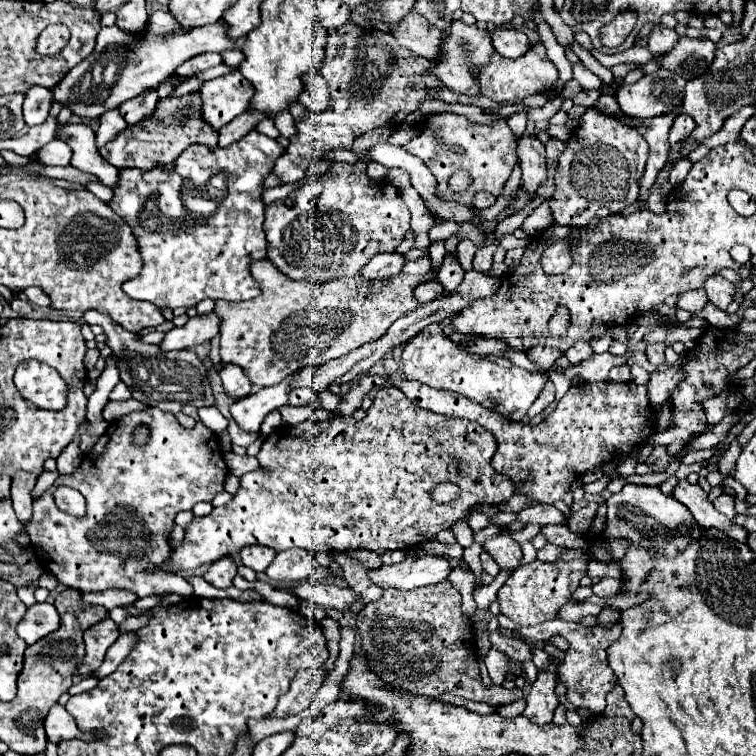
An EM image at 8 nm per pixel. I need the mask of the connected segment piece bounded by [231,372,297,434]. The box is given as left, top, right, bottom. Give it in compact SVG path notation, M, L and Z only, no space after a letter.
M291 372L283 382L275 384L275 386L267 386L257 390L255 394L249 394L247 398L237 400L231 406L231 416L235 418L235 422L251 432L251 434L259 434L259 426L263 422L263 418L271 412L277 410L279 406L287 404L289 394L293 390L293 382L295 382L297 372Z

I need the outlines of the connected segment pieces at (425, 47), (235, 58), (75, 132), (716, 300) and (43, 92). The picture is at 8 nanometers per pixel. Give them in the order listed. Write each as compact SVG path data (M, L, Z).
M411 10L401 22L389 24L391 34L395 40L415 52L417 56L423 56L427 60L433 60L437 54L437 44L445 36L443 30L437 30L435 26L429 26L429 22L415 10Z
M225 50L221 56L223 56L223 62L225 62L225 64L235 66L235 68L245 60L245 54L243 54L241 50Z
M57 122L57 138L69 144L73 150L71 166L89 172L97 176L103 184L113 188L113 182L117 182L117 168L105 162L105 158L99 154L95 132L89 124L59 124Z
M713 274L713 276L705 278L705 292L707 292L709 302L715 304L721 310L725 310L735 300L733 284L719 274Z
M31 86L25 92L25 104L23 104L23 116L27 126L43 124L49 116L51 106L53 106L53 92L43 86Z

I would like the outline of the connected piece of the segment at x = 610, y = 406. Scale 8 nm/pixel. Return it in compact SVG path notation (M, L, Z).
M393 374L391 384L405 390L405 394L421 408L475 420L481 426L489 426L491 434L497 440L497 452L491 458L491 466L499 474L509 476L515 484L515 496L499 506L499 510L503 512L519 512L527 508L527 498L535 498L547 504L563 500L573 480L579 480L585 472L599 468L607 462L621 460L643 440L649 440L655 426L647 388L635 382L607 380L571 386L569 392L559 400L557 408L531 430L523 430L523 424L501 418L501 414L485 410L485 406L471 402L461 394L453 394L449 390L435 390L419 382L409 382L401 378L401 374Z

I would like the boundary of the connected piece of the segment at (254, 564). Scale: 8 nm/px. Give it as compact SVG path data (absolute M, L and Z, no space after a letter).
M247 546L247 548L243 548L239 552L239 556L241 556L241 562L245 566L249 566L251 570L265 572L265 568L273 562L275 552L271 548L267 548L267 546Z

